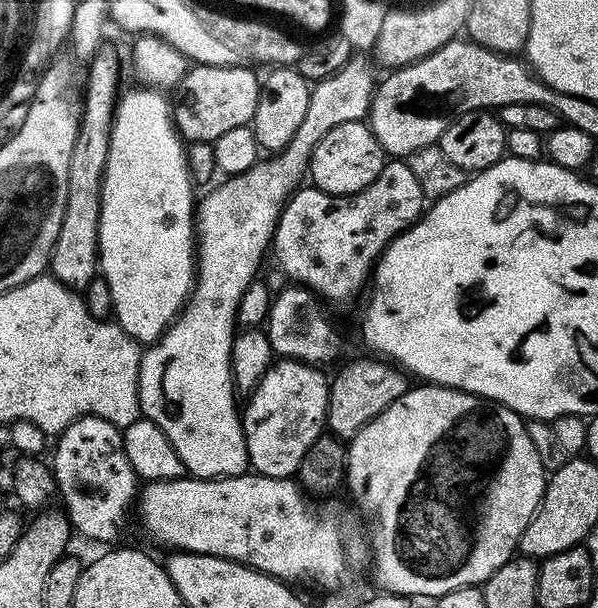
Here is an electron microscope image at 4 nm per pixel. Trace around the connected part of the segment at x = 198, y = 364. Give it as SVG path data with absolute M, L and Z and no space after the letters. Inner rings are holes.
M355 56L333 76L314 83L311 88L309 112L305 112L301 128L297 128L293 140L289 140L286 148L268 157L271 158L268 162L260 160L245 172L224 177L223 183L216 190L209 191L204 198L202 195L198 203L195 211L197 273L195 285L191 287L191 297L179 317L163 331L159 341L148 345L139 359L139 409L142 417L157 424L157 428L161 428L165 436L169 436L169 444L177 448L177 456L181 456L188 475L197 478L222 478L248 473L243 419L240 407L235 407L237 391L235 381L231 379L231 339L237 333L239 301L245 288L249 288L249 284L256 281L255 272L259 268L259 257L266 246L268 249L272 245L280 209L286 206L288 198L300 189L299 177L308 173L317 144L321 144L324 136L337 128L337 124L362 122L368 117L371 98L375 95L377 85L376 67L372 66L365 59Z

